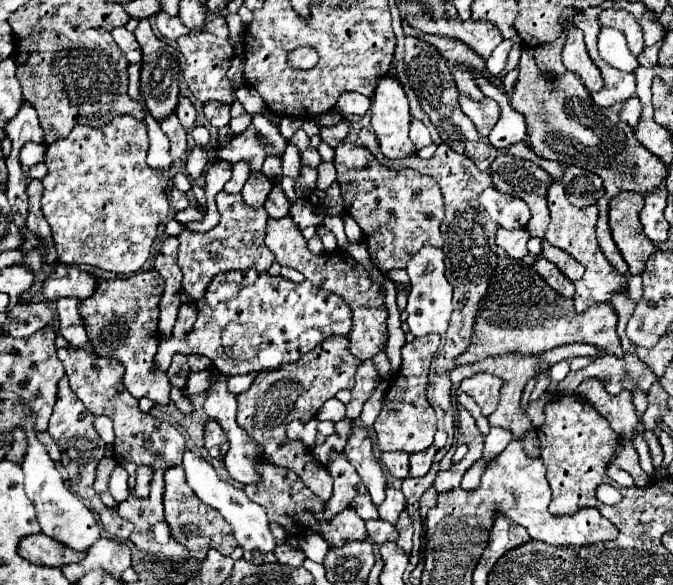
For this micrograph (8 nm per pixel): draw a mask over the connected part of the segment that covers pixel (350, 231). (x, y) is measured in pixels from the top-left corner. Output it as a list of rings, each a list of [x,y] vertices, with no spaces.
[[[345,216],[343,220],[345,220],[345,234],[347,234],[349,242],[359,242],[359,240],[363,240],[363,232],[361,232],[361,228],[355,224],[355,220],[353,220],[351,216]]]

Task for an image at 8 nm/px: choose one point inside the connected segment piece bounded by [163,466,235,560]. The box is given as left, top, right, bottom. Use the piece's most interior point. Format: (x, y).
(193, 524)

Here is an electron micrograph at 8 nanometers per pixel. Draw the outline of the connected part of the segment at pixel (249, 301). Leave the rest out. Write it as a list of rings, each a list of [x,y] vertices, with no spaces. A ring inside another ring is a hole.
[[[257,270],[217,274],[205,296],[197,302],[189,300],[185,292],[181,292],[179,298],[183,304],[197,308],[197,320],[185,340],[167,338],[159,342],[153,360],[159,372],[167,372],[177,352],[207,356],[227,376],[275,370],[297,362],[325,338],[335,334],[347,336],[351,330],[351,310],[337,294],[315,288],[307,280],[295,284],[283,276]]]

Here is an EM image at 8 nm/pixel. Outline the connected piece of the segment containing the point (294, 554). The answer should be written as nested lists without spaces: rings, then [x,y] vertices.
[[[281,544],[273,550],[273,556],[277,558],[277,562],[281,564],[289,564],[289,566],[301,566],[305,560],[305,554],[301,552],[301,548],[291,548],[289,544]]]

